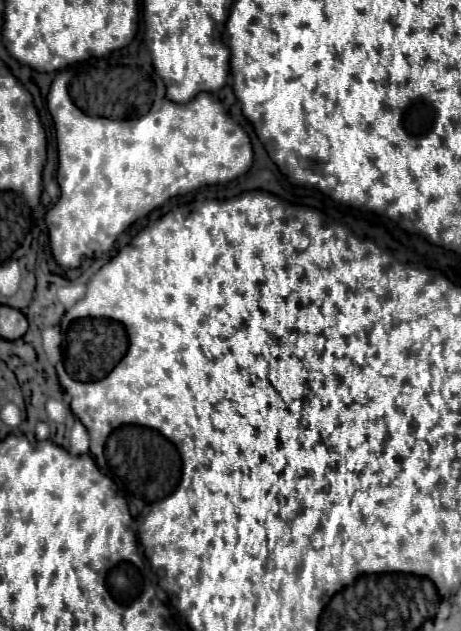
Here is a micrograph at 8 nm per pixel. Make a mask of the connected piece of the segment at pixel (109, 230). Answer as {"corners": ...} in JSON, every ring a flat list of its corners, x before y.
{"corners":[[58,72,50,86,48,110,56,126,58,184,62,194,56,206,46,214,46,224,50,230,52,254,64,268,78,268,82,258,100,258,132,222,144,218,168,198,188,194,200,186,226,184,238,178,238,174,246,174,252,166,254,152,250,136,232,120,218,96,202,92,186,104,176,104,166,98,162,80,158,76,152,76,152,80,156,84,156,94,150,110,140,118,122,120,86,116,86,112,78,112,78,108,70,104,72,92,66,92,62,72]]}

